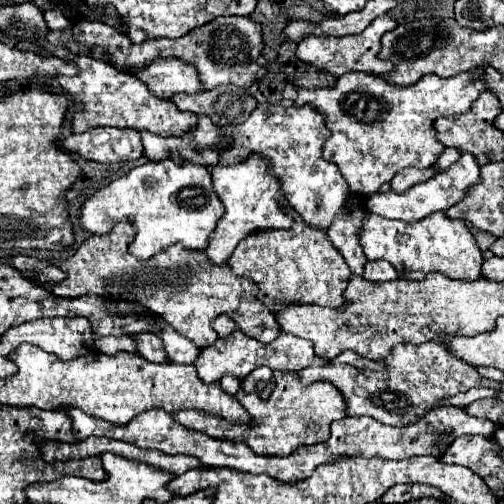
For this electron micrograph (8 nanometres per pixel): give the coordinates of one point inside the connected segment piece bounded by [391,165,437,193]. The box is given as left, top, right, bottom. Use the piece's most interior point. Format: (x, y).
(405, 179)

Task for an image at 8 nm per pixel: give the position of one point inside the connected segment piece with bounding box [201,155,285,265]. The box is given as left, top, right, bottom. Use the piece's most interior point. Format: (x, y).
(248, 191)

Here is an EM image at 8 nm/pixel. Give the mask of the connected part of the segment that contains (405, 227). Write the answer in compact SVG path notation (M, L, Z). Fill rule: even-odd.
M445 211L431 213L419 221L399 221L399 219L385 219L377 213L365 213L363 225L359 229L359 243L367 261L389 261L401 279L423 279L427 273L437 271L451 279L471 281L481 277L481 263L483 255L469 233L467 225L459 219L449 219Z

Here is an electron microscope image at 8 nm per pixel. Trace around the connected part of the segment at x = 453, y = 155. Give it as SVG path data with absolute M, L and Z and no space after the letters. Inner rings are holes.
M445 149L443 151L443 155L437 159L437 167L439 167L439 171L443 171L443 169L447 169L449 165L453 165L457 159L461 157L461 153L459 153L459 149Z

